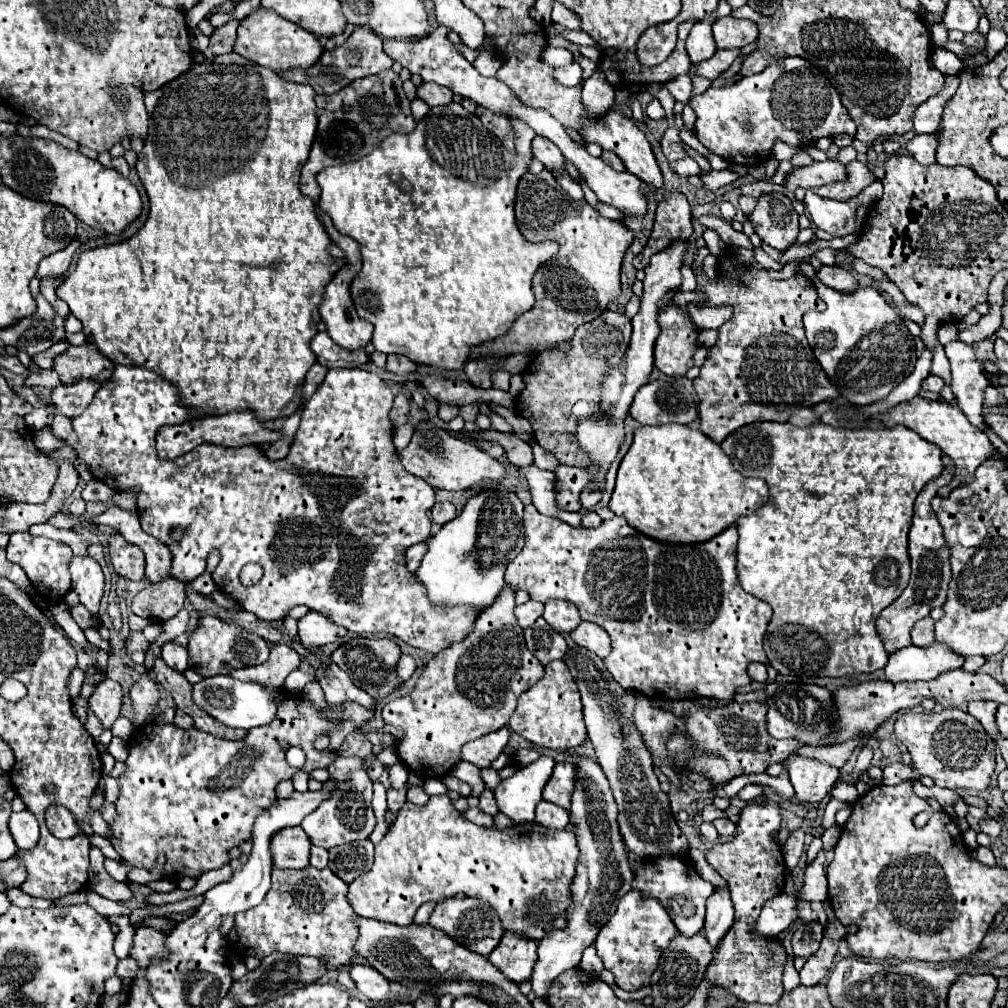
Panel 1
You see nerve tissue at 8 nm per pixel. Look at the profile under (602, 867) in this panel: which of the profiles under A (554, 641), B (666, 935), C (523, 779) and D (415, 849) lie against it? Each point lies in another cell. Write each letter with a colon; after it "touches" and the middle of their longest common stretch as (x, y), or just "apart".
A: apart
B: touches (612, 915)
C: apart
D: touches (576, 866)

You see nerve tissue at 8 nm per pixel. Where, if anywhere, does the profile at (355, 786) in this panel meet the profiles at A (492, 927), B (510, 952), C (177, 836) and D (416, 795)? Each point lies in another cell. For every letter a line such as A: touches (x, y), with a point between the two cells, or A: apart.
A: apart
B: apart
C: touches (331, 762)
D: apart

